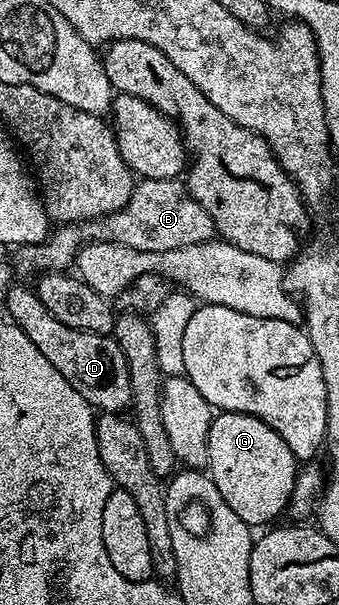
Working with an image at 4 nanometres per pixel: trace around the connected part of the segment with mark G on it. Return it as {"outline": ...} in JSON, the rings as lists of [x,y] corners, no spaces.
{"outline":[[[226,411],[217,414],[210,425],[207,470],[214,485],[218,485],[218,493],[222,493],[222,501],[226,501],[249,528],[257,529],[271,524],[276,521],[271,519],[289,510],[298,461],[294,453],[290,453],[290,445],[286,445],[270,425],[253,415]]]}

